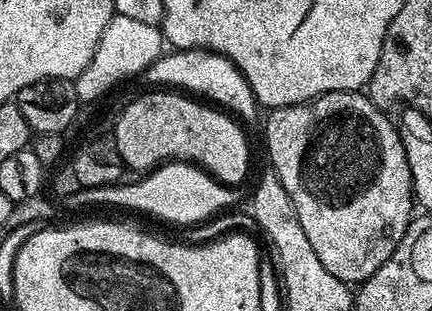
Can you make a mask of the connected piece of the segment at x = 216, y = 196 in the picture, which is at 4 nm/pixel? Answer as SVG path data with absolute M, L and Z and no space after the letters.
M165 160L153 166L136 184L120 186L100 186L94 190L80 190L72 194L73 202L85 206L98 198L101 202L110 202L113 206L134 206L135 209L150 210L169 222L187 222L200 224L211 219L218 212L232 207L237 198L237 190L231 186L217 183L217 174L199 174L195 168L197 162L191 160Z

